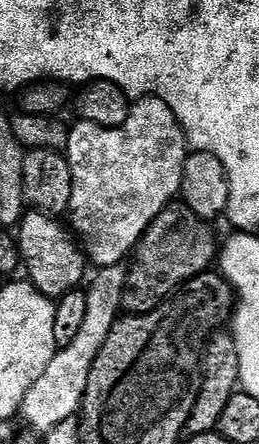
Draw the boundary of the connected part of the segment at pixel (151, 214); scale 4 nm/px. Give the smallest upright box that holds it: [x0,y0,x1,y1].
[64,97,188,268]

